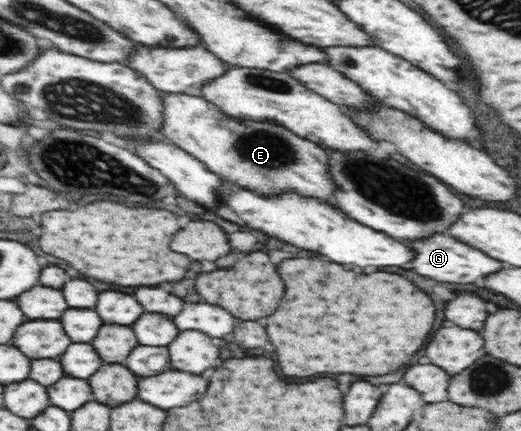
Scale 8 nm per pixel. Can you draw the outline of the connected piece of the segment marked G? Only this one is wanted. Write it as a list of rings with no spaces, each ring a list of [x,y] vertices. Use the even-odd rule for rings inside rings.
[[[437,232],[427,239],[413,239],[407,243],[407,247],[415,253],[411,261],[411,269],[427,279],[435,281],[445,281],[445,283],[471,283],[479,275],[493,273],[503,267],[502,262],[491,259],[489,254],[483,253],[478,249],[461,243],[458,239],[449,237],[448,233]]]

